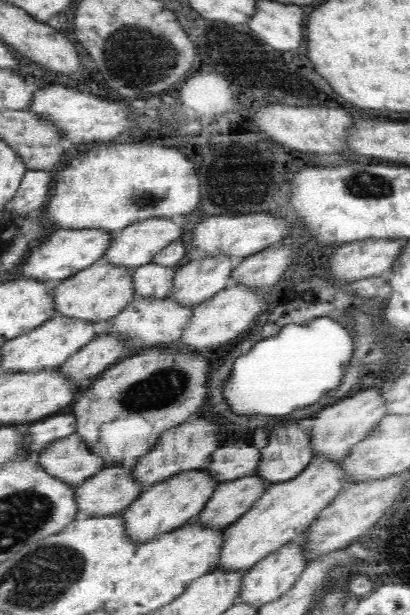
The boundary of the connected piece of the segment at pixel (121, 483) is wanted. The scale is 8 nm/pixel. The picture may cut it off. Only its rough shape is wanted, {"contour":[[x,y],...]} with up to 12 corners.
{"contour":[[122,466],[74,489],[78,518],[121,515],[140,493]]}

